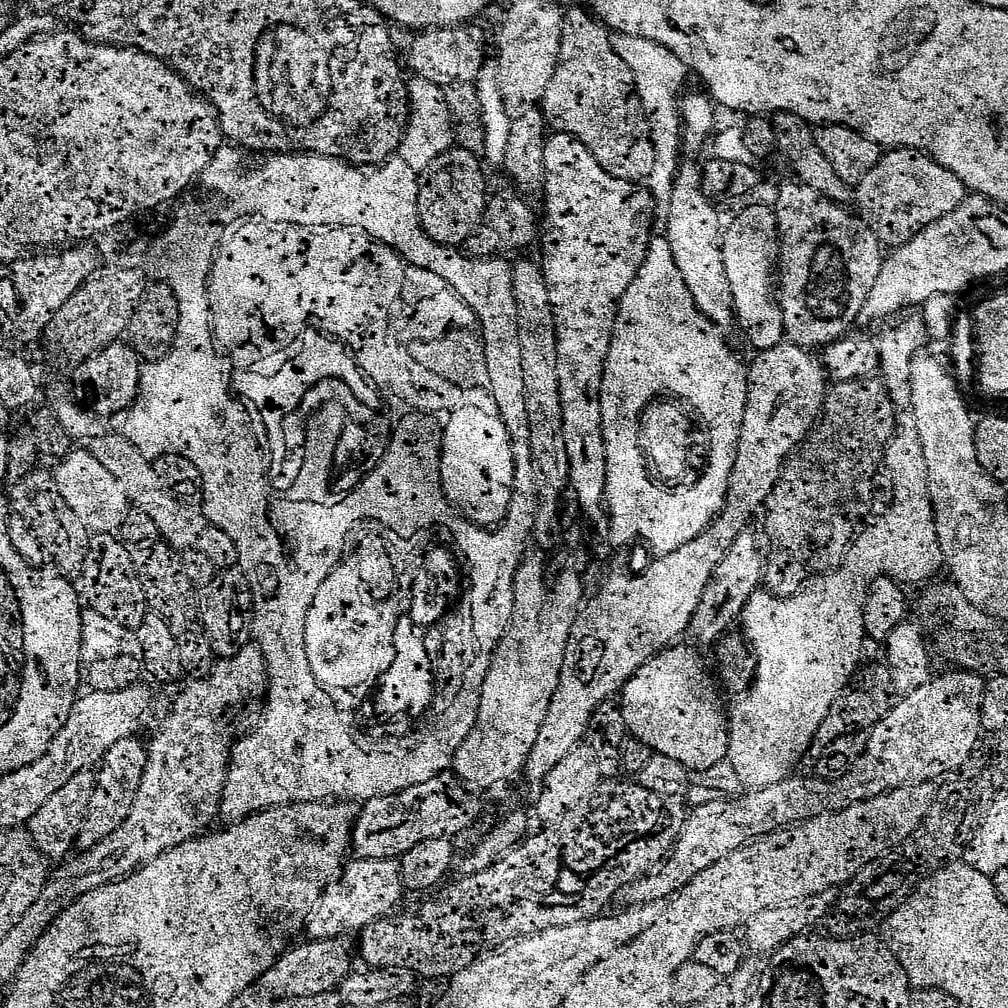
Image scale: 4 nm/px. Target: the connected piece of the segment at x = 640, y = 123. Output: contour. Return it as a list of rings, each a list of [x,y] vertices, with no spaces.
[[[578,6],[578,28],[586,30],[590,19],[590,34],[584,36],[582,48],[561,50],[562,70],[556,73],[572,78],[574,84],[550,82],[542,101],[544,118],[552,132],[565,132],[582,142],[594,158],[614,178],[643,182],[653,173],[654,145],[650,138],[650,125],[643,112],[642,102],[635,90],[634,74],[615,53],[611,45],[613,33],[605,28],[591,11]]]

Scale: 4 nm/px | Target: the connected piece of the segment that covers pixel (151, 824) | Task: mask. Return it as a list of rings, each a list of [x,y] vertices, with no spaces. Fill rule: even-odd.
[[[250,642],[237,656],[221,659],[213,667],[211,676],[189,683],[189,688],[173,702],[172,713],[157,730],[152,744],[150,740],[147,745],[146,770],[142,774],[142,786],[138,786],[138,798],[134,798],[134,806],[130,809],[130,818],[126,818],[126,822],[122,822],[122,826],[118,826],[118,830],[114,830],[110,838],[102,838],[102,842],[98,842],[98,846],[94,846],[89,852],[80,852],[77,860],[69,859],[60,866],[65,868],[60,868],[57,872],[55,869],[49,875],[48,885],[38,898],[37,909],[52,908],[53,917],[61,916],[66,909],[74,906],[76,900],[90,894],[90,890],[98,890],[115,880],[129,876],[131,872],[149,864],[154,858],[166,854],[166,850],[187,840],[194,840],[213,827],[211,824],[220,816],[220,803],[227,782],[229,760],[232,759],[232,731],[236,728],[236,720],[232,716],[242,715],[247,704],[265,699],[266,689],[270,684],[269,672],[269,661],[264,659],[260,647]]]

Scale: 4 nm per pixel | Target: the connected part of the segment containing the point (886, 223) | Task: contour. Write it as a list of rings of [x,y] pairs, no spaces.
[[[893,148],[885,151],[878,166],[862,178],[855,189],[854,200],[860,203],[859,215],[863,223],[878,237],[881,245],[895,250],[926,230],[930,222],[938,222],[938,218],[946,218],[950,210],[958,210],[965,195],[964,183],[950,174],[946,166],[934,162],[934,158],[912,148]]]

